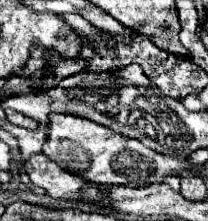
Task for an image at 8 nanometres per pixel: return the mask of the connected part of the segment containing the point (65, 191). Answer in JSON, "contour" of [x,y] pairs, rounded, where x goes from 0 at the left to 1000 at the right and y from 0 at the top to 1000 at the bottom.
{"contour":[[[168,692],[101,747],[111,747],[120,783],[139,792],[149,828],[207,846],[255,900],[389,910],[380,864],[389,864],[409,810],[380,810],[380,792],[341,792],[341,783],[303,774],[216,692]]]}

